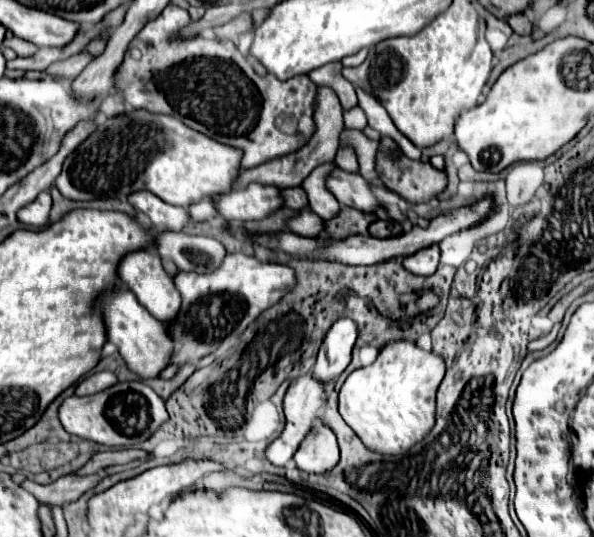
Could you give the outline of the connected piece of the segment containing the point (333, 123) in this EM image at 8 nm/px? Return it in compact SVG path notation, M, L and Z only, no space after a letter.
M318 87L318 105L316 105L316 133L310 139L308 145L304 145L296 153L288 153L286 157L278 157L272 161L266 161L258 167L244 169L240 177L236 179L234 187L248 185L252 181L264 183L264 185L276 185L276 187L298 187L302 181L310 175L310 171L322 163L332 163L339 147L339 136L344 129L343 108L337 100L337 95L329 87Z

